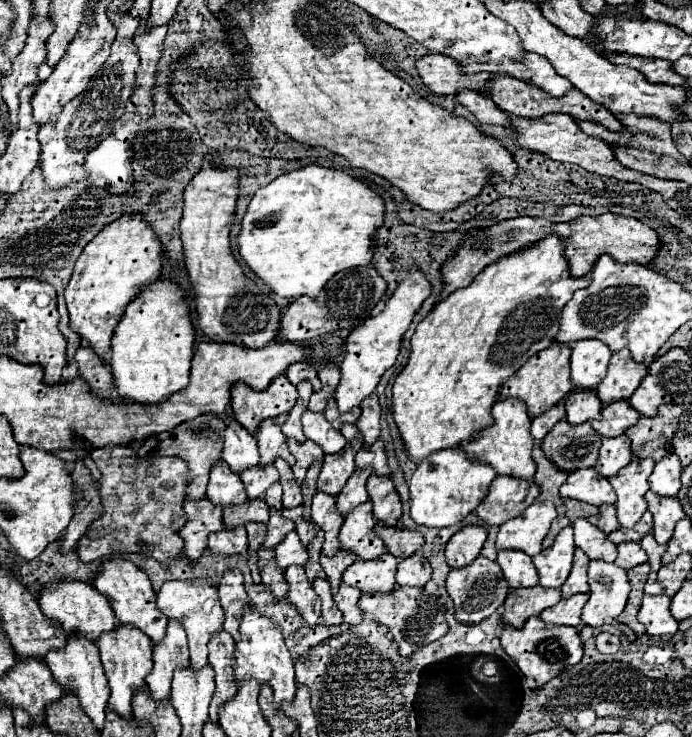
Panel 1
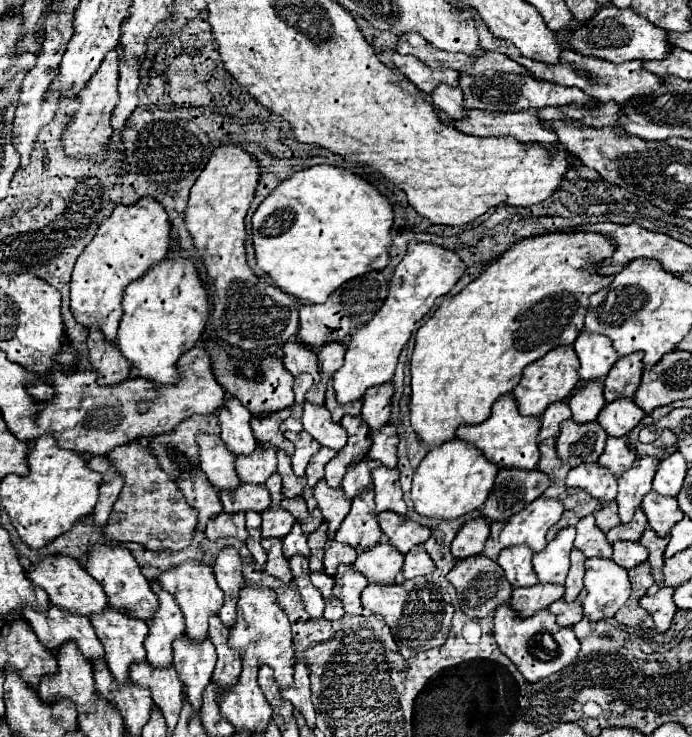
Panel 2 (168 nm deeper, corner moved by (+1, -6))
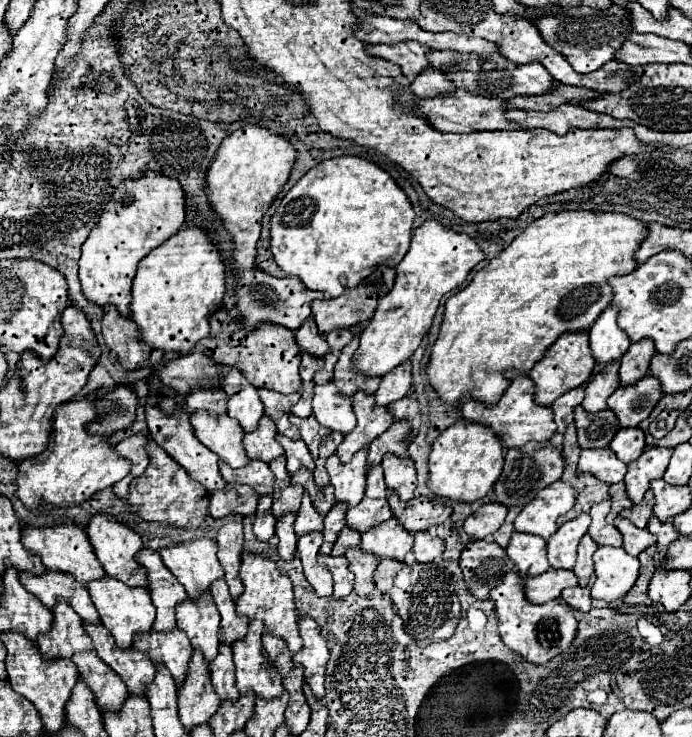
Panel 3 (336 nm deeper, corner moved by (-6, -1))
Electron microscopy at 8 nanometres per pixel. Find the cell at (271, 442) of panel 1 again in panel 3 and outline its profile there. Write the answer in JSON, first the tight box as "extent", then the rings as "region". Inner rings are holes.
{"extent":[259,389,299,439],"region":[[[259,389],[259,395],[265,405],[265,415],[275,421],[277,431],[289,439],[299,439],[299,429],[289,423],[289,407],[299,399],[299,393],[283,395],[269,389]]]}

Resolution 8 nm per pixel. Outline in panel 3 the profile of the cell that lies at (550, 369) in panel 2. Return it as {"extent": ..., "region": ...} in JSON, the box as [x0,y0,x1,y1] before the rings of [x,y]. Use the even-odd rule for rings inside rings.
{"extent":[529,331,595,405],"region":[[[575,331],[575,333],[563,333],[543,355],[539,363],[529,371],[529,377],[535,381],[535,401],[539,405],[551,405],[557,397],[567,393],[569,389],[575,389],[589,381],[595,367],[595,359],[589,349],[589,335],[587,331]]]}

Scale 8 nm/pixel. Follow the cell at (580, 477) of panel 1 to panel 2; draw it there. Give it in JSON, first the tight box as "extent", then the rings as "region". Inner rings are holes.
{"extent":[566,464,616,502],"region":[[[580,464],[566,476],[568,488],[580,488],[600,502],[616,500],[616,478],[612,472],[600,468],[600,464]]]}

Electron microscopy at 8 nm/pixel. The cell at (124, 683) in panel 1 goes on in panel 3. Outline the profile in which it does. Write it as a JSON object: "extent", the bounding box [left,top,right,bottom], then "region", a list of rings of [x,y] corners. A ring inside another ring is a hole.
{"extent":[87,575,155,649],"region":[[[109,575],[101,579],[93,579],[87,583],[87,591],[91,595],[91,601],[95,603],[101,623],[111,631],[117,645],[123,649],[129,649],[137,633],[147,633],[153,627],[155,621],[155,605],[151,603],[149,589],[147,587],[129,587],[121,583],[119,579],[113,579]]]}

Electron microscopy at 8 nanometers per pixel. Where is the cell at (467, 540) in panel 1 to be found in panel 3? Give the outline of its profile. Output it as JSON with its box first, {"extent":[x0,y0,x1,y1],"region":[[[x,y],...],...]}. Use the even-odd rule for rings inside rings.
{"extent":[465,503,507,539],"region":[[[485,503],[471,517],[465,519],[465,533],[471,539],[485,539],[495,533],[505,521],[507,507],[501,503]]]}

